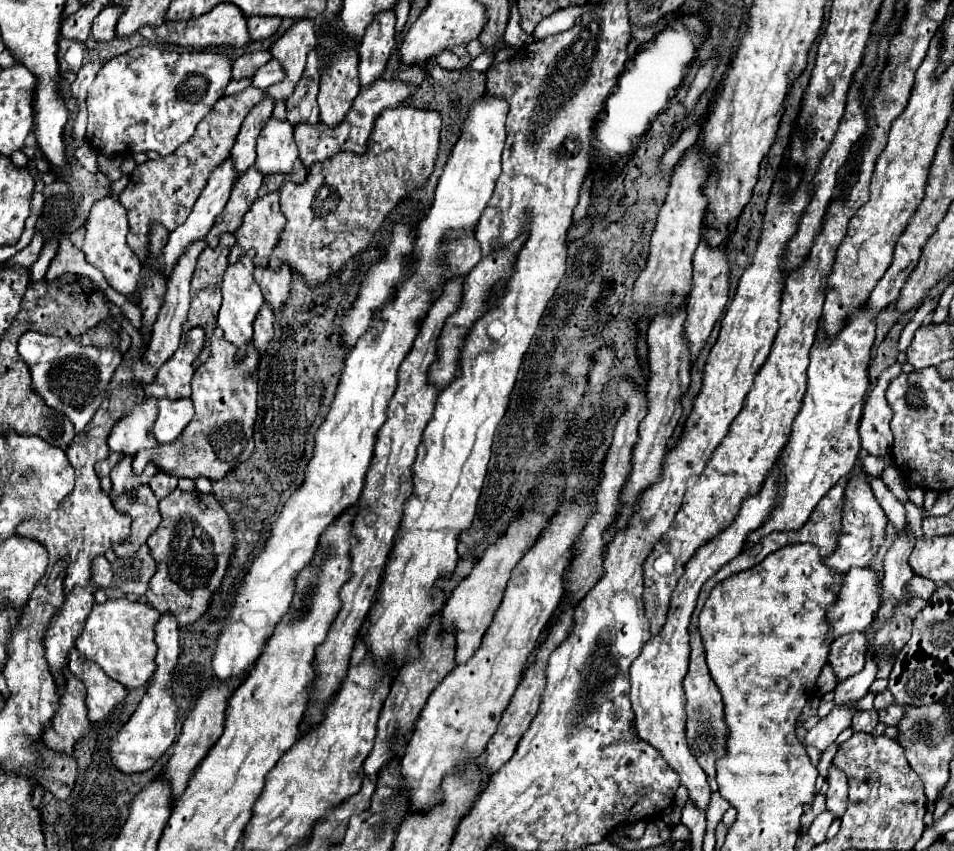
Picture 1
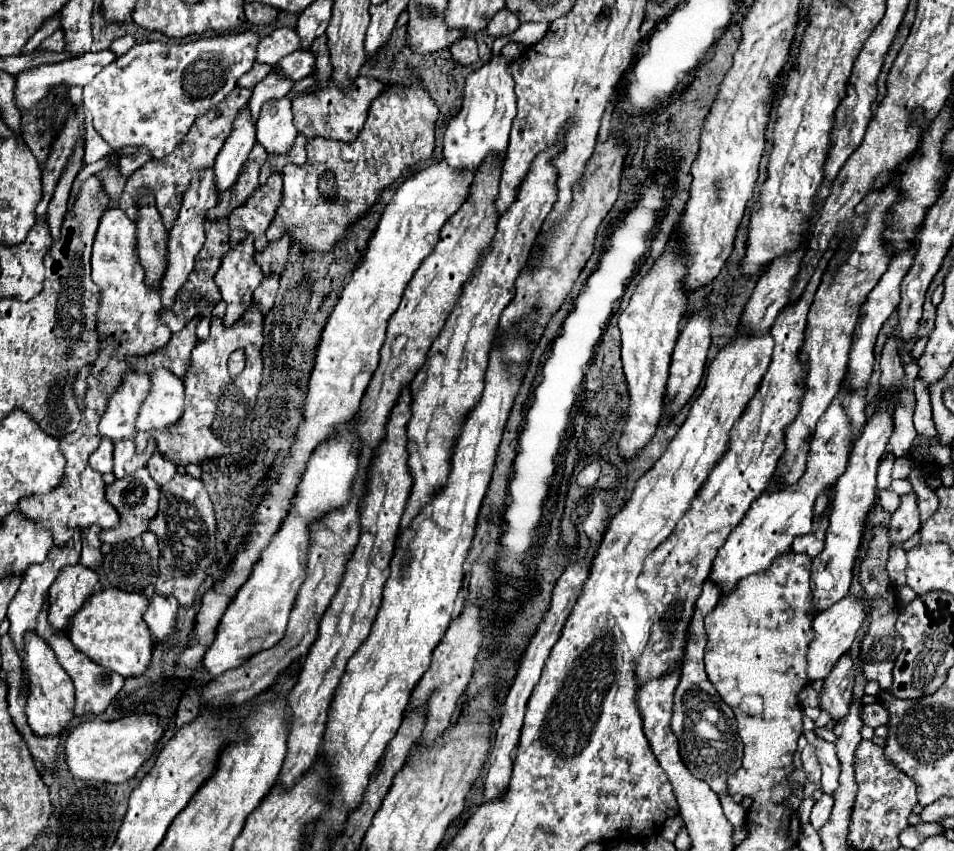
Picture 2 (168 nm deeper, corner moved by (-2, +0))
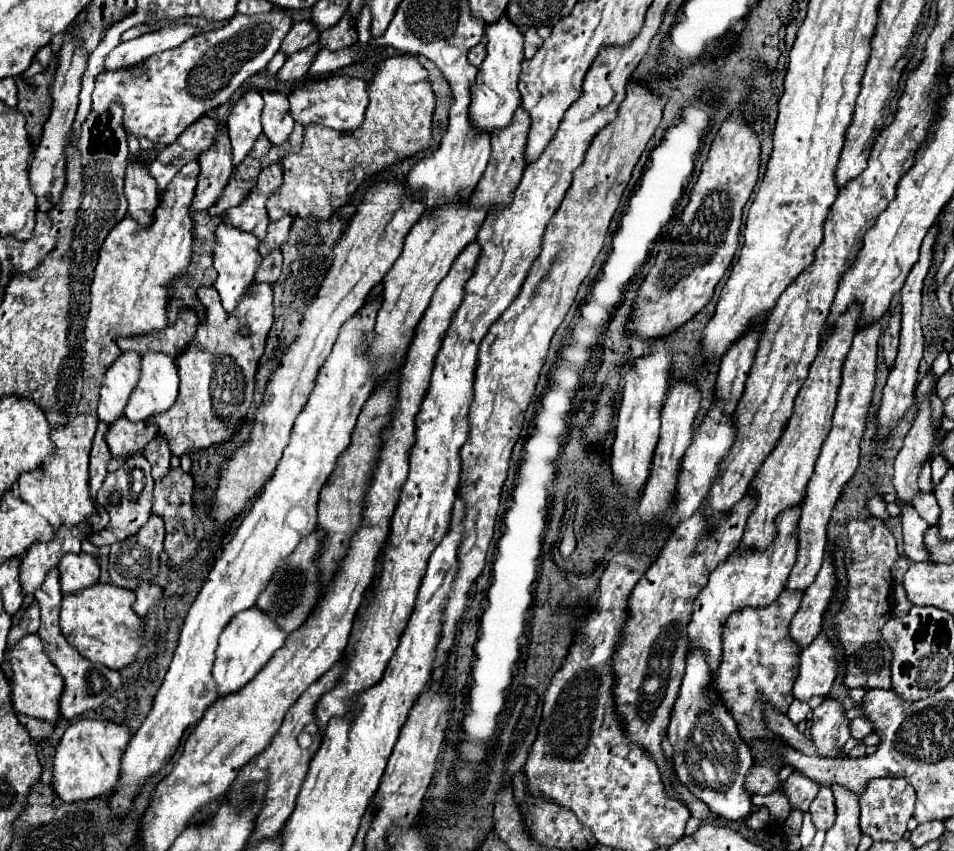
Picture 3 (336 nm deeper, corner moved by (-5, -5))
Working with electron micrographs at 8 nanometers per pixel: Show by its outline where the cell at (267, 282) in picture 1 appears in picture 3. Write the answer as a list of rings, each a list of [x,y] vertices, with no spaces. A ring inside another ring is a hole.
[[[284,215],[284,219],[280,219],[280,221],[268,225],[268,235],[266,235],[266,239],[260,243],[260,247],[258,247],[258,251],[260,251],[262,257],[268,255],[274,247],[280,247],[280,245],[286,241],[288,231],[290,231],[290,223],[292,223],[292,217],[290,217],[290,215]]]

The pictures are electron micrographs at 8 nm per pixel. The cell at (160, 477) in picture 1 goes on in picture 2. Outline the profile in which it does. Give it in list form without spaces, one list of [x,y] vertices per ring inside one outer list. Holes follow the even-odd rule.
[[[159,452],[153,454],[153,458],[151,458],[149,464],[147,464],[147,470],[149,470],[151,478],[153,478],[159,486],[163,486],[165,482],[171,482],[171,478],[173,478],[175,472],[177,472],[177,470],[175,470],[175,464],[169,462],[167,458],[161,458]]]

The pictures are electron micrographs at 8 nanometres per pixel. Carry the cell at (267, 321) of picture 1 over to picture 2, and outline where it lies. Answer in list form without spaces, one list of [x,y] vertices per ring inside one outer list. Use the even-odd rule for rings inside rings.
[[[269,276],[261,282],[261,286],[253,292],[253,300],[255,304],[259,306],[259,310],[263,314],[267,314],[275,302],[275,294],[277,294],[277,288],[279,288],[279,278],[277,276]]]

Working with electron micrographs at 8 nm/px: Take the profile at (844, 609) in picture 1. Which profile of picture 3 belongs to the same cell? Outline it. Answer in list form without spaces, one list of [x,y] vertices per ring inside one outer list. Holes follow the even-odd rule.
[[[818,635],[810,647],[800,653],[800,671],[792,689],[794,699],[810,701],[814,695],[826,697],[832,689],[838,669],[838,647],[824,635]]]

